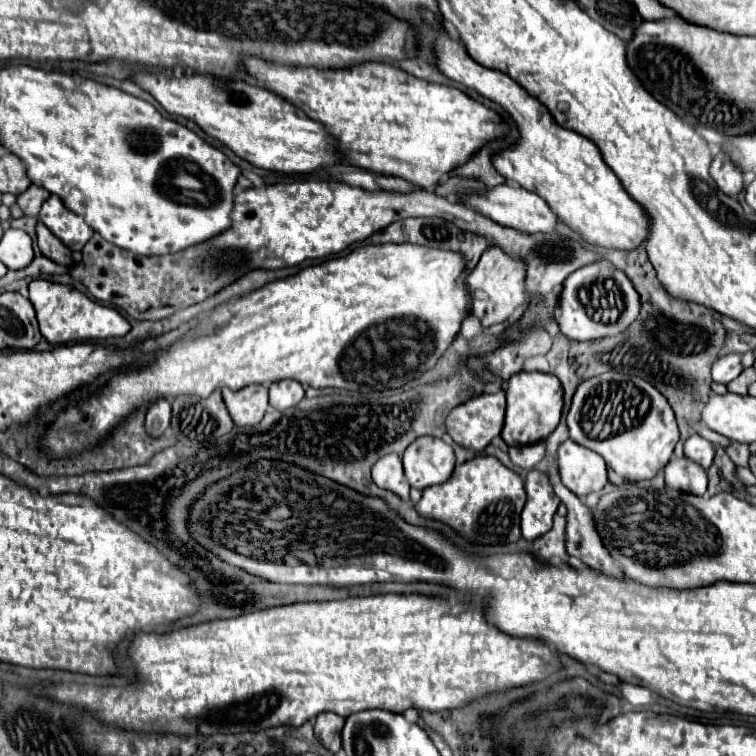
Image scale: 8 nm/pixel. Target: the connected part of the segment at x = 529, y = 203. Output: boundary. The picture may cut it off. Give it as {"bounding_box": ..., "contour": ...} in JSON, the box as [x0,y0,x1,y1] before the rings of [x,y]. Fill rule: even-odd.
{"bounding_box":[464,185,558,235],"contour":[[[498,185],[494,189],[488,191],[472,191],[468,193],[468,197],[464,199],[466,205],[470,205],[472,209],[488,215],[492,221],[496,223],[504,223],[504,227],[512,227],[516,231],[524,231],[526,235],[536,235],[536,233],[544,233],[544,231],[556,231],[558,225],[558,217],[556,213],[548,207],[548,203],[538,197],[532,191],[526,191],[518,185]]]}

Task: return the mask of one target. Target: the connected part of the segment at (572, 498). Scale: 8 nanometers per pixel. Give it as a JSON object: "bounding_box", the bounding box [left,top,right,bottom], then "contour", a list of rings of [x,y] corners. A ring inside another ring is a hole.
{"bounding_box":[548,465,624,577],"contour":[[[552,465],[550,467],[550,473],[548,473],[548,477],[550,477],[550,483],[552,483],[552,487],[554,487],[554,491],[556,491],[556,495],[560,497],[560,501],[568,507],[568,515],[566,515],[566,519],[568,519],[568,525],[566,525],[566,549],[568,549],[568,553],[572,555],[572,557],[578,557],[578,559],[582,559],[588,567],[592,567],[594,571],[600,571],[600,573],[604,573],[604,575],[610,575],[610,577],[624,577],[624,573],[620,571],[620,565],[608,555],[608,549],[604,547],[604,543],[600,541],[600,535],[598,535],[598,531],[596,531],[596,525],[594,525],[594,517],[592,517],[592,511],[586,507],[586,505],[582,505],[580,503],[580,499],[570,491],[570,489],[566,489],[564,485],[562,485],[562,481],[560,481],[560,475],[558,475],[558,467],[556,465]]]}

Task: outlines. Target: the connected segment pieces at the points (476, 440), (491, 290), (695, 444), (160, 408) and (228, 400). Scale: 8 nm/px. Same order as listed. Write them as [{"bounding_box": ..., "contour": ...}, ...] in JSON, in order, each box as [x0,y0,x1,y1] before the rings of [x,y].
[{"bounding_box":[448,391,504,451],"contour":[[[504,391],[478,395],[448,415],[448,435],[454,439],[454,443],[466,449],[484,451],[486,445],[502,431],[504,409]]]},{"bounding_box":[468,245,524,327],"contour":[[[490,245],[478,265],[470,271],[468,287],[472,297],[472,315],[476,315],[484,327],[504,323],[524,301],[524,263],[520,263],[520,259],[512,259],[512,255],[504,255],[500,247]]]},{"bounding_box":[684,435,714,469],"contour":[[[692,435],[684,443],[684,455],[694,463],[698,463],[700,467],[708,469],[714,461],[714,445],[700,435]]]},{"bounding_box":[146,399,172,437],"contour":[[[158,399],[156,403],[148,405],[148,411],[146,411],[146,431],[152,437],[160,437],[170,427],[170,417],[172,417],[170,401],[168,399]]]},{"bounding_box":[222,385,268,427],"contour":[[[264,385],[244,387],[240,391],[228,391],[228,387],[224,387],[222,397],[232,421],[240,427],[260,423],[268,407],[268,389]]]}]

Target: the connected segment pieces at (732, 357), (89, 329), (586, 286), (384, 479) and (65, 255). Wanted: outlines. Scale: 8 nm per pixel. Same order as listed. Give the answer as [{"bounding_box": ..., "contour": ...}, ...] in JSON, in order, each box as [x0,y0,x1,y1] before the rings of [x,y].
[{"bounding_box":[712,353,742,385],"contour":[[[736,353],[724,355],[712,365],[712,379],[722,385],[728,385],[740,373],[742,373],[742,365],[740,365],[740,355],[736,355]]]},{"bounding_box":[30,279,130,345],"contour":[[[34,279],[30,281],[30,301],[36,309],[40,331],[50,345],[124,337],[130,331],[130,323],[114,307],[92,301],[90,297],[86,297],[82,291],[74,289],[72,285]]]},{"bounding_box":[556,261,640,341],"contour":[[[598,261],[580,267],[566,281],[556,309],[556,321],[562,333],[574,341],[596,341],[624,333],[640,313],[640,297],[630,279],[610,261]]]},{"bounding_box":[372,455,410,501],"contour":[[[384,455],[372,467],[372,479],[378,487],[396,493],[400,499],[408,501],[410,485],[404,477],[402,459],[398,455]]]},{"bounding_box":[36,223,72,267],"contour":[[[38,223],[36,235],[38,235],[38,247],[40,247],[40,251],[48,259],[52,259],[52,261],[56,261],[60,265],[66,265],[66,267],[72,265],[72,253],[70,253],[70,249],[64,247],[64,243],[60,243],[60,239],[44,223]]]}]

